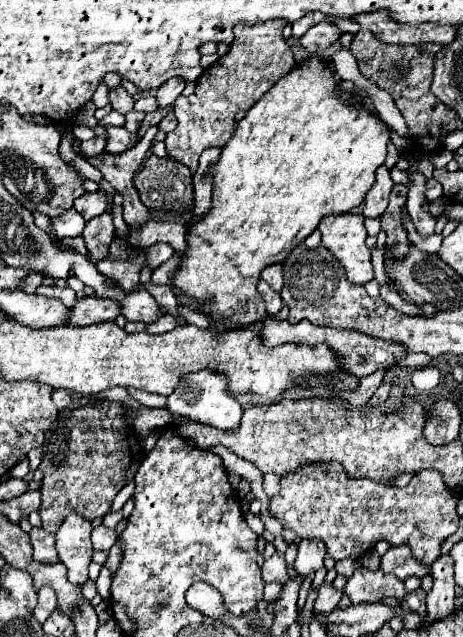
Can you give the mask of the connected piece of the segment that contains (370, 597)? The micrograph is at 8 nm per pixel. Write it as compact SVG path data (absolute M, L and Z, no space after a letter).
M358 567L354 575L348 579L344 587L344 595L350 597L350 601L356 603L382 603L386 597L398 597L404 599L404 583L394 577L386 575L380 569L370 571L366 567Z

